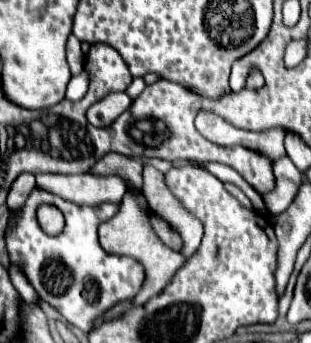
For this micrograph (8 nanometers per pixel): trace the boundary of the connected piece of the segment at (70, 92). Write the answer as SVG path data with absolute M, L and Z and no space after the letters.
M85 74L73 76L71 82L69 82L69 88L67 88L67 96L65 96L65 98L71 100L71 102L81 100L81 98L85 96L85 92L87 92L87 84L89 84L89 80L87 80Z

